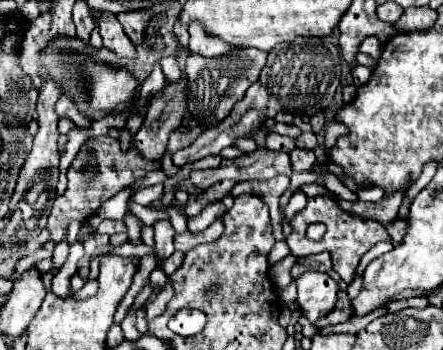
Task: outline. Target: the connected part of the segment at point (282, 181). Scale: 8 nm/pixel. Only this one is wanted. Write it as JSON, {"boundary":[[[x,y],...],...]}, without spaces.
{"boundary":[[[278,175],[270,180],[258,181],[251,180],[247,183],[237,183],[235,189],[231,189],[231,195],[237,197],[243,193],[253,193],[261,197],[271,211],[271,225],[273,225],[273,237],[283,239],[281,235],[281,213],[279,213],[279,200],[281,194],[287,190],[290,185],[290,178],[285,175]]]}

